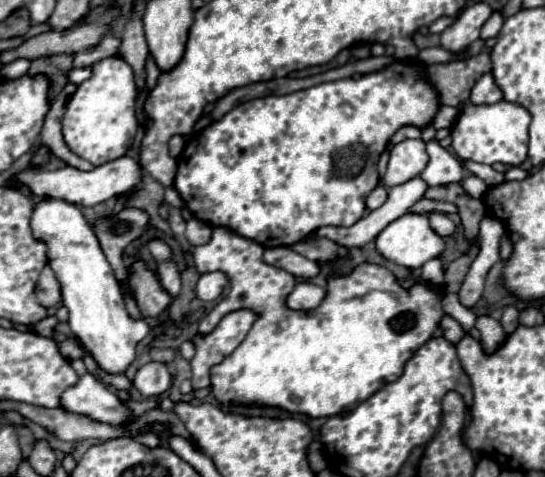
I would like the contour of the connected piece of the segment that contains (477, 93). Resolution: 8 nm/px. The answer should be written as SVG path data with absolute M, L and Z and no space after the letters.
M486 73L486 75L482 75L482 77L478 79L478 83L474 85L468 101L470 101L472 105L492 105L492 103L502 101L500 89L496 87L496 83L494 83L494 79L492 79L490 73Z

